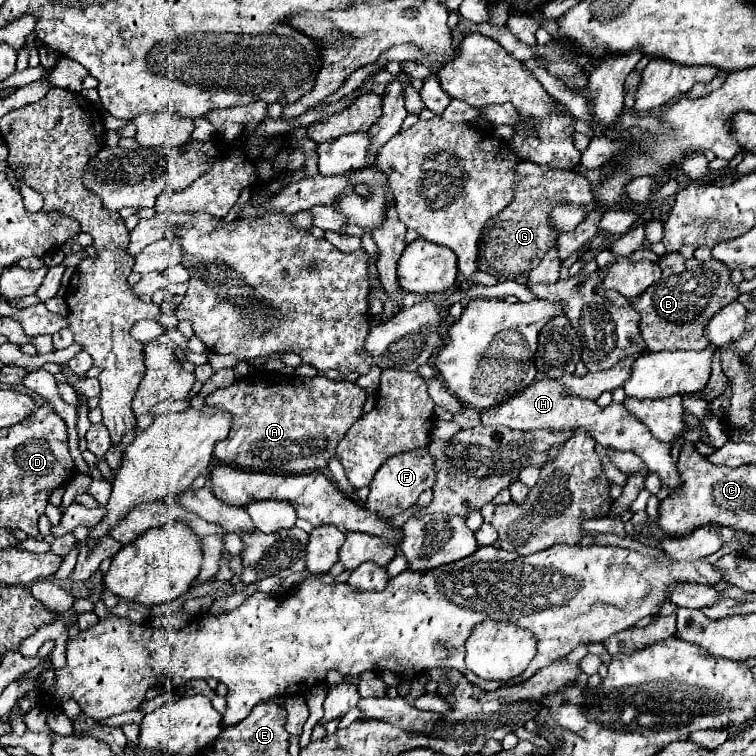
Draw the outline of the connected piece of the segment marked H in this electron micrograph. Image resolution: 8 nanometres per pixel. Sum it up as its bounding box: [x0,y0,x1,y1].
[481,379,681,493]

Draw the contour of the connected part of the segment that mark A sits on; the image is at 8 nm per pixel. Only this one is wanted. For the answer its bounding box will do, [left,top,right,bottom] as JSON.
[205,375,365,473]

